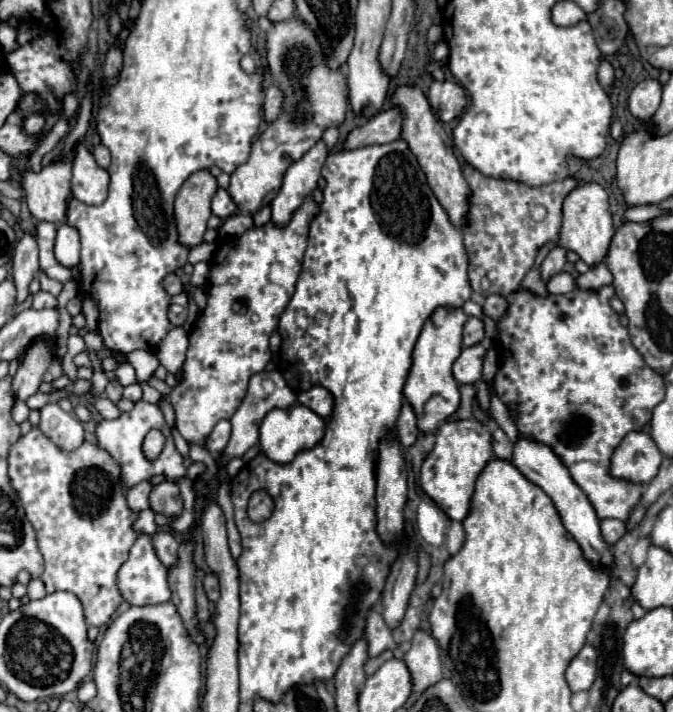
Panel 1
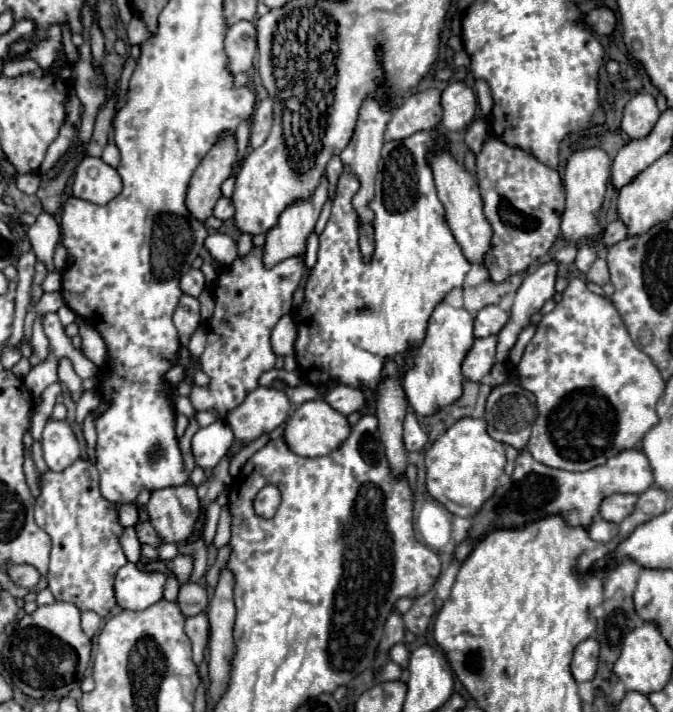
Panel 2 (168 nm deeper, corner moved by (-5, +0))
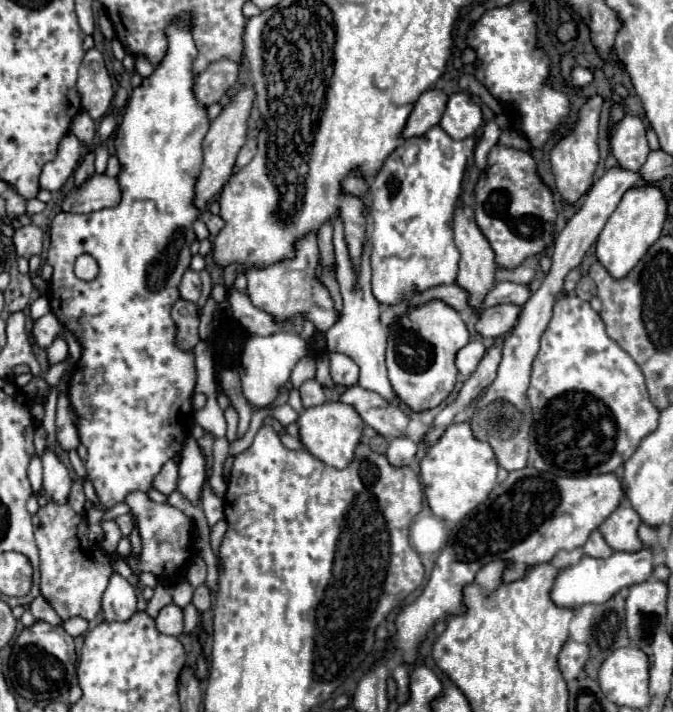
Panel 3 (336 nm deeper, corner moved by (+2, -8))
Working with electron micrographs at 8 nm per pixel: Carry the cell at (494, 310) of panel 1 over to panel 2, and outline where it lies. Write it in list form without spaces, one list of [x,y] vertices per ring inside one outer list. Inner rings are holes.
[[[600,147],[578,149],[566,159],[566,169],[564,169],[566,209],[562,215],[561,232],[562,237],[568,243],[576,243],[580,237],[582,239],[594,239],[600,235],[596,213],[602,207],[606,187],[608,187],[608,179],[610,179],[610,157]]]

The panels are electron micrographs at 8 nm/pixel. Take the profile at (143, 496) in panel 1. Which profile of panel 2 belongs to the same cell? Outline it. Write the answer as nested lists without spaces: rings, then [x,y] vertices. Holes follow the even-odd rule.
[[[118,505],[118,521],[122,527],[134,527],[138,521],[138,505]]]

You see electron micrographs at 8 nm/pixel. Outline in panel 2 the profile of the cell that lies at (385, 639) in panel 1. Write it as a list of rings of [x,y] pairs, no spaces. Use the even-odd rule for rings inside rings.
[[[400,643],[400,645],[394,645],[392,647],[392,653],[390,653],[390,659],[394,661],[394,663],[398,663],[402,669],[406,669],[408,667],[408,657],[410,657],[410,653],[408,653],[408,649]]]

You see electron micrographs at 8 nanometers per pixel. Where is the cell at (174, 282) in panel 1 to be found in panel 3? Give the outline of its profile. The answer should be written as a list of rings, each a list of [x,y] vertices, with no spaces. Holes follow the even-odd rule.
[[[191,269],[185,271],[183,281],[181,281],[181,285],[179,285],[179,293],[181,293],[183,299],[197,303],[199,293],[201,293],[201,281],[199,281],[199,275],[197,275],[195,271],[191,271]]]

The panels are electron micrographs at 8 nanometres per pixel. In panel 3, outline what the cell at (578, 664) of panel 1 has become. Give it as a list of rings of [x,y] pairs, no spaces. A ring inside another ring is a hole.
[[[569,639],[559,653],[559,667],[565,681],[575,681],[583,671],[587,659],[589,659],[589,647],[585,643],[577,643]]]

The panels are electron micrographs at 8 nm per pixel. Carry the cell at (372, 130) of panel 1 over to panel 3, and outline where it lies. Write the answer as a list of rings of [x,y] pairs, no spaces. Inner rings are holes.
[[[439,89],[425,91],[417,99],[417,103],[415,103],[415,107],[413,107],[407,123],[405,123],[403,139],[421,137],[431,127],[435,127],[439,123],[441,115],[443,115],[443,111],[445,111],[445,105],[447,105],[447,95],[443,91],[439,91]]]

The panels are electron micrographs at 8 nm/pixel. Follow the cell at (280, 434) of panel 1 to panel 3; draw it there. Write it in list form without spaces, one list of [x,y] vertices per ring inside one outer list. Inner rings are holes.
[[[341,401],[315,405],[315,407],[305,409],[299,415],[297,423],[299,423],[301,443],[315,459],[323,461],[329,467],[337,467],[337,469],[343,469],[349,465],[355,447],[361,441],[361,429],[363,429],[363,421],[359,419],[359,415],[355,413],[353,407],[349,407]]]

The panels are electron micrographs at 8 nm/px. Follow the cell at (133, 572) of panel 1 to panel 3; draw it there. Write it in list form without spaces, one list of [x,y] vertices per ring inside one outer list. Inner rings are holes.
[[[113,573],[109,587],[103,593],[101,609],[107,621],[127,621],[133,613],[137,613],[137,593],[119,573]]]

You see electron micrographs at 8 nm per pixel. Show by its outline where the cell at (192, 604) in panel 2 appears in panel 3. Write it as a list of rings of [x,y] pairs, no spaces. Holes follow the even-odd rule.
[[[169,603],[161,609],[161,613],[155,619],[157,629],[165,635],[179,637],[183,633],[183,609],[175,603]]]

